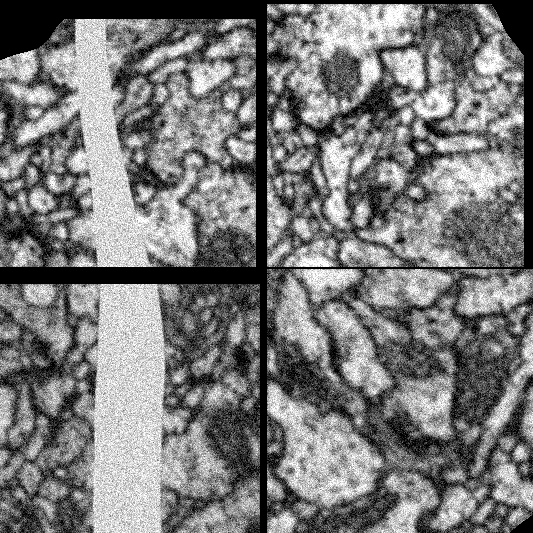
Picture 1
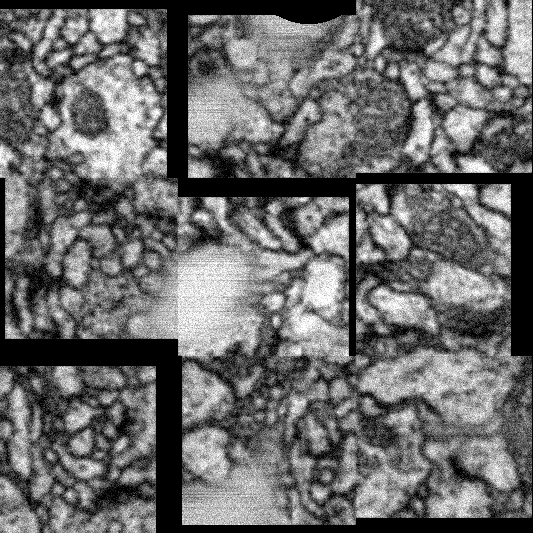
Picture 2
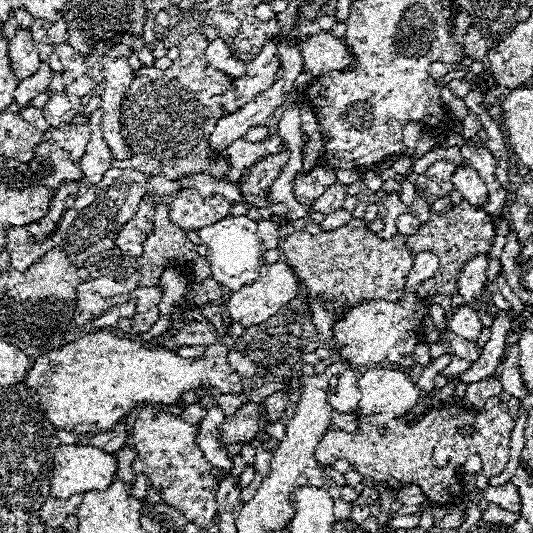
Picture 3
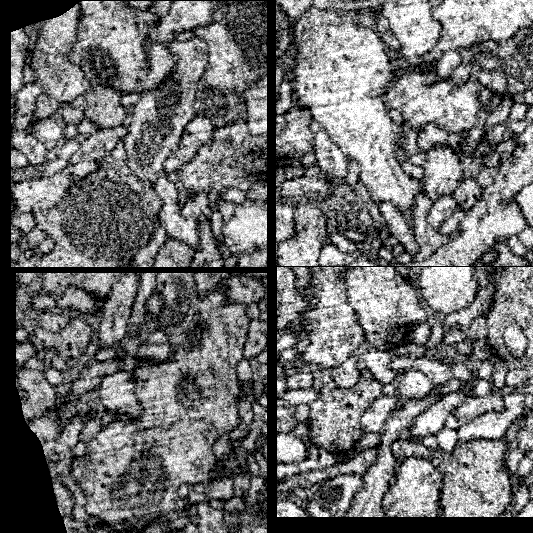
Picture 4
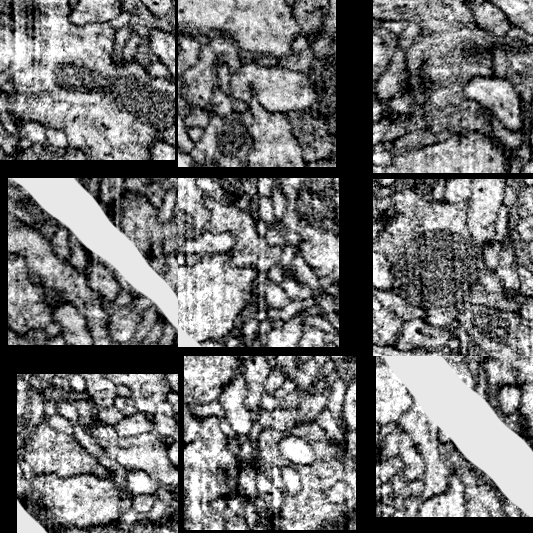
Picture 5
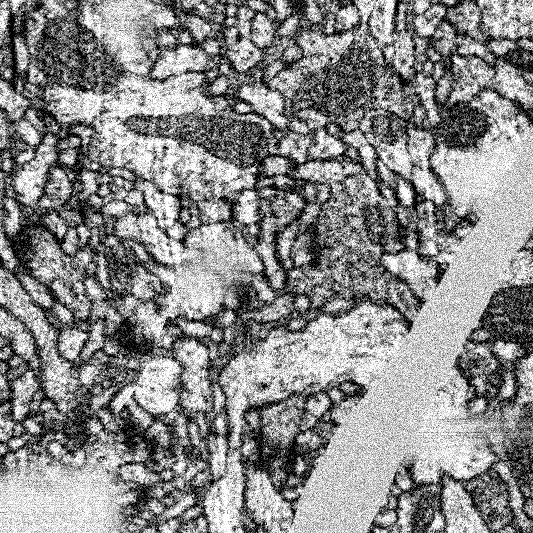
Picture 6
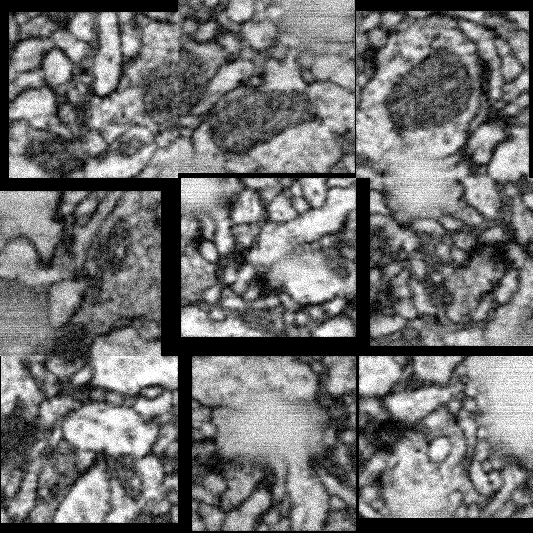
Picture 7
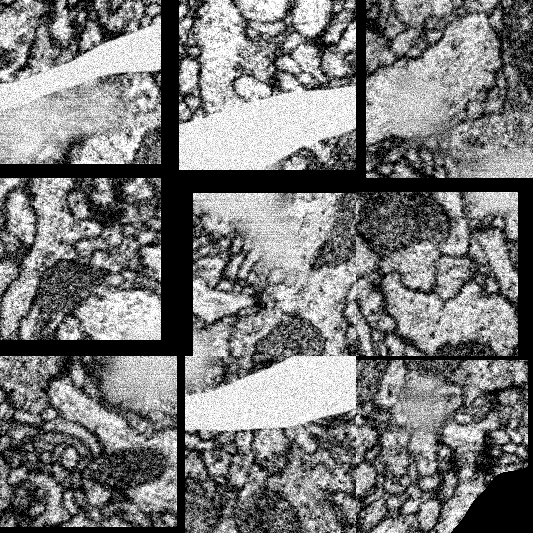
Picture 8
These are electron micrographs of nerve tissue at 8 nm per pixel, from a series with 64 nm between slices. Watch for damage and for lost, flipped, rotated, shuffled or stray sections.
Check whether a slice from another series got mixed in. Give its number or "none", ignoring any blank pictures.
none

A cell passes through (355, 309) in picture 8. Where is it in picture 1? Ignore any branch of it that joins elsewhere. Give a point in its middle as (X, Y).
(408, 68)

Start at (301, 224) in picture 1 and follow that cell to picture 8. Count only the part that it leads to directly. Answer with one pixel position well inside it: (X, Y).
(91, 38)

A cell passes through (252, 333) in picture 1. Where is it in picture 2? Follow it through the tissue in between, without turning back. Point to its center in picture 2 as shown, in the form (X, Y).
(340, 356)

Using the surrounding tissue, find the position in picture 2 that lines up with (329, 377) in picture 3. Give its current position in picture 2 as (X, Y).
(250, 428)

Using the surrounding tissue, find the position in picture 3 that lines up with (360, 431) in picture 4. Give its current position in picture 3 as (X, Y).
(482, 252)

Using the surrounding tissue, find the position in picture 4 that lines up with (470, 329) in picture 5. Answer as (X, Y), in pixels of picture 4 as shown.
(154, 169)

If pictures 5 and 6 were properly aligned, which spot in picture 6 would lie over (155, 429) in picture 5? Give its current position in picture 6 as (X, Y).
(235, 214)

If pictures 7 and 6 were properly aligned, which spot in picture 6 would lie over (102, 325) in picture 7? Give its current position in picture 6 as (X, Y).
(388, 304)

